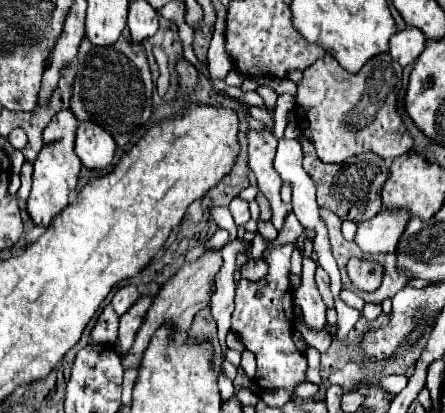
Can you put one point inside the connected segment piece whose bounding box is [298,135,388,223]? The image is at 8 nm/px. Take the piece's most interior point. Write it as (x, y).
(352, 190)

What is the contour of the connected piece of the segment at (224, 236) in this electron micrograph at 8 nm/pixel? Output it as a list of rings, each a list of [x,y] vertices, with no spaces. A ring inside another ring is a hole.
[[[218,229],[218,231],[212,235],[212,239],[204,245],[204,251],[216,251],[216,249],[222,249],[226,243],[228,243],[228,231]]]

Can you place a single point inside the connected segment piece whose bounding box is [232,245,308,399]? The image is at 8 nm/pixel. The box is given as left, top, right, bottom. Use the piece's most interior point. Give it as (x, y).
(262, 319)

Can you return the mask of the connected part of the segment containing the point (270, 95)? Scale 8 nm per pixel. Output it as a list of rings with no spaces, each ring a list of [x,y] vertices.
[[[258,85],[256,93],[264,99],[264,107],[268,109],[268,113],[270,113],[270,115],[274,115],[274,109],[276,109],[276,99],[278,99],[278,95],[274,93],[274,89],[270,89],[270,87],[266,87],[266,85]]]

